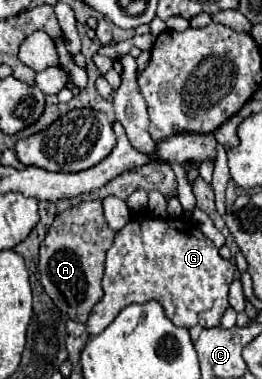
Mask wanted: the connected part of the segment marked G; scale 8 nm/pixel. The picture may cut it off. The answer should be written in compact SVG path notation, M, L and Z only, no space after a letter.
M134 218L116 234L112 248L106 252L104 298L92 308L86 332L88 336L100 334L122 308L128 304L144 304L152 298L164 306L166 316L176 326L220 326L220 318L228 308L228 286L232 278L232 262L220 258L218 248L192 220Z

